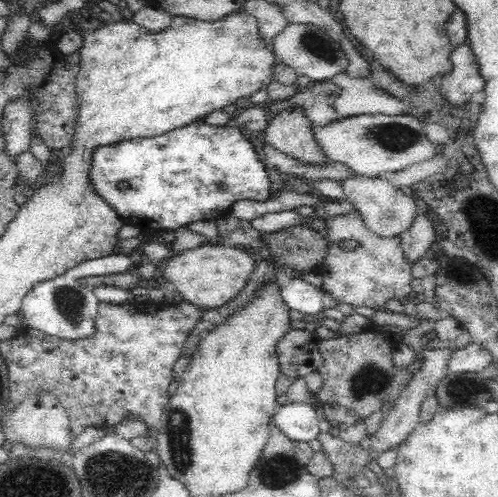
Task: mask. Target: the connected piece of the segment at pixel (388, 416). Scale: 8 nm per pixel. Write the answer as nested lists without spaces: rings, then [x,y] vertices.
[[[424,348],[420,356],[424,359],[420,368],[417,369],[417,372],[413,374],[413,377],[410,379],[408,385],[402,390],[399,394],[395,407],[385,414],[385,419],[382,421],[380,428],[374,433],[369,435],[372,440],[372,443],[369,448],[370,454],[372,456],[380,456],[386,450],[394,448],[394,446],[399,446],[401,442],[404,442],[411,431],[414,430],[414,427],[418,424],[420,414],[420,406],[430,395],[437,385],[448,373],[449,369],[447,368],[447,363],[451,359],[451,354],[455,350],[460,350],[458,348]]]

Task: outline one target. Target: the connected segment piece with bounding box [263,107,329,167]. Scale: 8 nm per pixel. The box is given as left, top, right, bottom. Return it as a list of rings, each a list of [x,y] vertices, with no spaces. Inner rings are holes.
[[[300,107],[283,110],[271,118],[265,142],[278,151],[298,160],[304,165],[320,166],[329,162],[313,136],[313,123],[305,116]]]

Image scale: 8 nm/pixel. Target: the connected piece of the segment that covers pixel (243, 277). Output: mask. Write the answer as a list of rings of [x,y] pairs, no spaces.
[[[208,242],[206,245],[171,254],[166,264],[163,264],[162,272],[164,278],[176,286],[180,300],[207,310],[222,306],[236,298],[252,276],[255,266],[256,260],[245,248]]]

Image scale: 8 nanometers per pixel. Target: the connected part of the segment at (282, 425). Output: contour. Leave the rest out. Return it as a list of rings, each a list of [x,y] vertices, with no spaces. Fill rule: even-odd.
[[[287,401],[286,404],[278,406],[272,424],[294,442],[312,442],[320,434],[316,409],[306,403]]]

